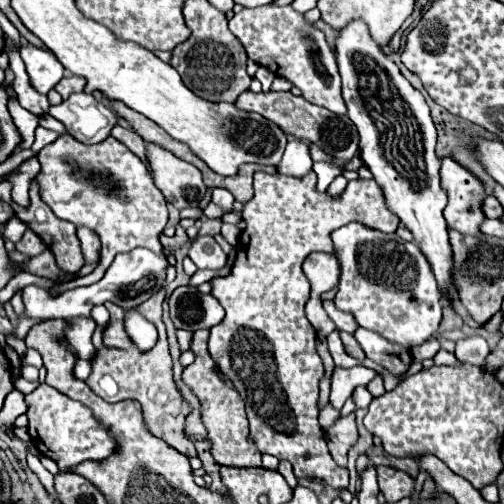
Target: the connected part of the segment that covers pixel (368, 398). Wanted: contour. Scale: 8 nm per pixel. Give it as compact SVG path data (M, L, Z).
M358 386L352 396L354 396L354 402L356 402L356 408L368 408L368 404L372 402L372 394L368 392L366 386Z

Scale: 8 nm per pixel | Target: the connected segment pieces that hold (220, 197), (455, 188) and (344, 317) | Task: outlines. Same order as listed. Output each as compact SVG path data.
M214 188L212 190L212 202L222 206L224 210L230 210L232 204L234 204L234 196L228 190L224 190L224 188Z
M452 158L442 160L442 186L448 192L448 206L444 208L444 218L448 224L462 234L480 234L478 226L484 220L480 202L486 196L478 178L464 170Z
M330 300L324 302L324 310L326 310L328 316L334 320L334 324L336 324L338 330L344 330L344 332L348 332L348 334L354 334L354 332L356 332L358 322L356 322L354 314L344 312L344 310L338 310L338 308L334 306L334 302L330 302Z

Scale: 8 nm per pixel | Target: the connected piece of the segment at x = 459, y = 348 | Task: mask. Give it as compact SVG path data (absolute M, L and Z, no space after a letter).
M470 336L464 340L456 342L456 358L460 362L470 362L470 364L480 364L488 356L490 348L482 336Z

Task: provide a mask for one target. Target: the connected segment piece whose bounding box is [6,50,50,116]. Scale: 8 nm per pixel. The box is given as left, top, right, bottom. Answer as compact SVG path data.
M6 50L6 52L10 56L10 68L12 68L14 76L16 76L12 86L14 86L14 92L18 96L20 106L26 108L26 110L30 110L36 116L44 116L48 112L48 108L50 108L48 98L32 88L30 78L28 78L28 74L24 70L24 62L20 58L20 52L18 50Z

